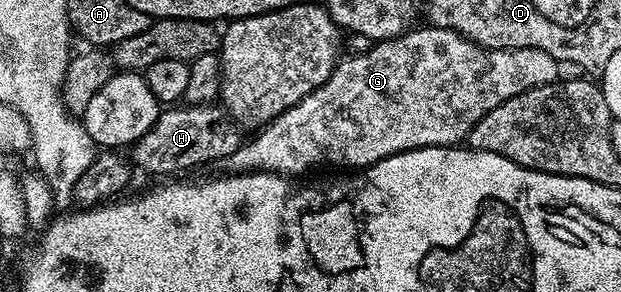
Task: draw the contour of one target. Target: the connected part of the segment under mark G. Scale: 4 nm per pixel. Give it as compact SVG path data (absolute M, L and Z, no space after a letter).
M424 25L418 31L410 30L408 33L398 35L395 39L382 39L374 42L373 47L367 53L362 55L350 54L349 59L342 58L334 67L333 71L323 81L323 85L316 87L303 101L296 103L291 109L287 109L279 117L275 117L270 123L265 124L256 132L253 140L242 142L235 153L231 153L223 161L223 167L229 173L244 173L247 171L274 171L276 175L286 177L305 177L308 171L317 171L320 167L353 167L349 169L364 169L375 166L379 161L391 157L395 153L404 151L414 151L420 147L455 147L464 144L469 138L471 129L495 109L495 105L503 105L511 97L515 97L524 91L530 91L533 87L542 87L545 83L558 82L557 67L558 60L548 55L545 51L539 49L491 49L490 47L480 47L478 43L472 43L467 37L455 33L446 27L434 27Z

